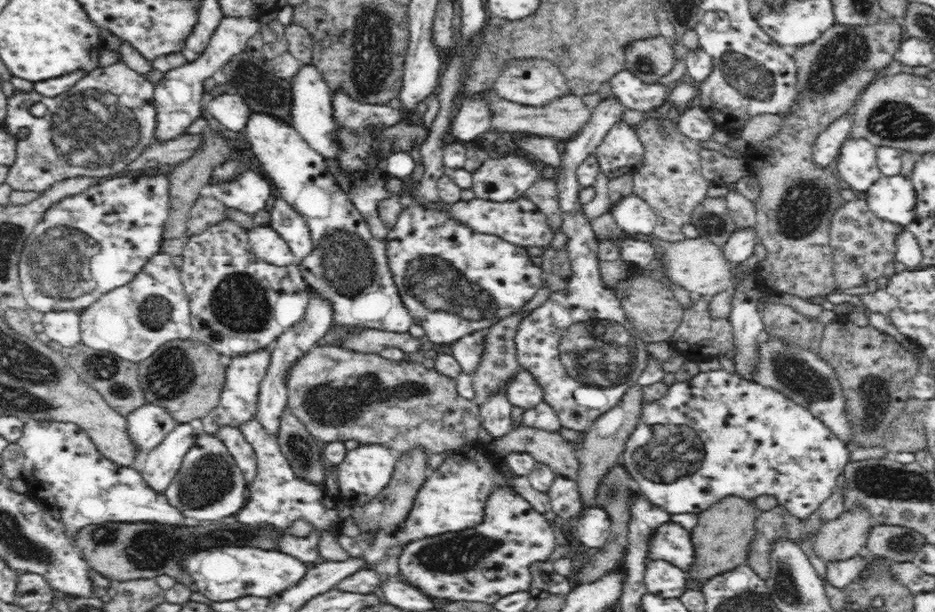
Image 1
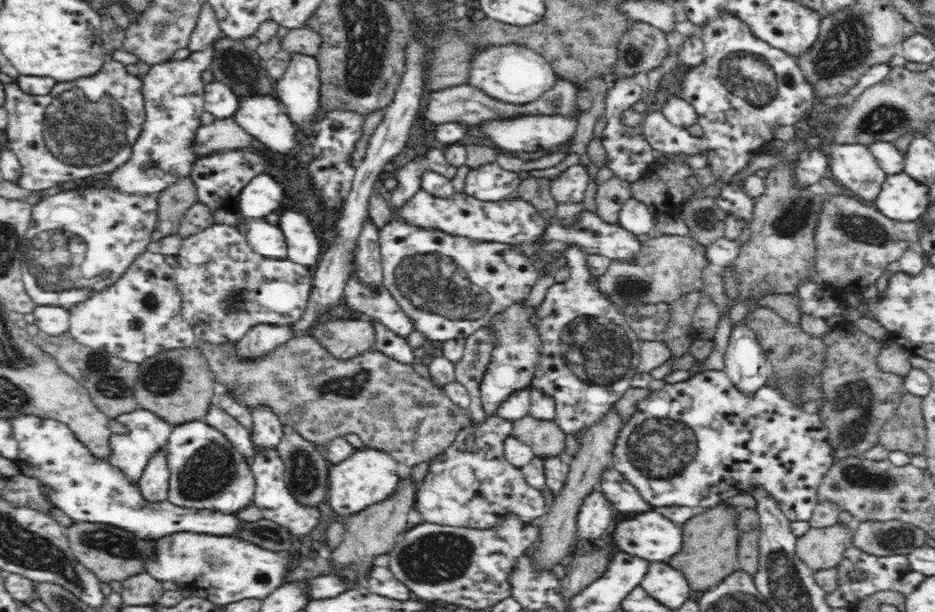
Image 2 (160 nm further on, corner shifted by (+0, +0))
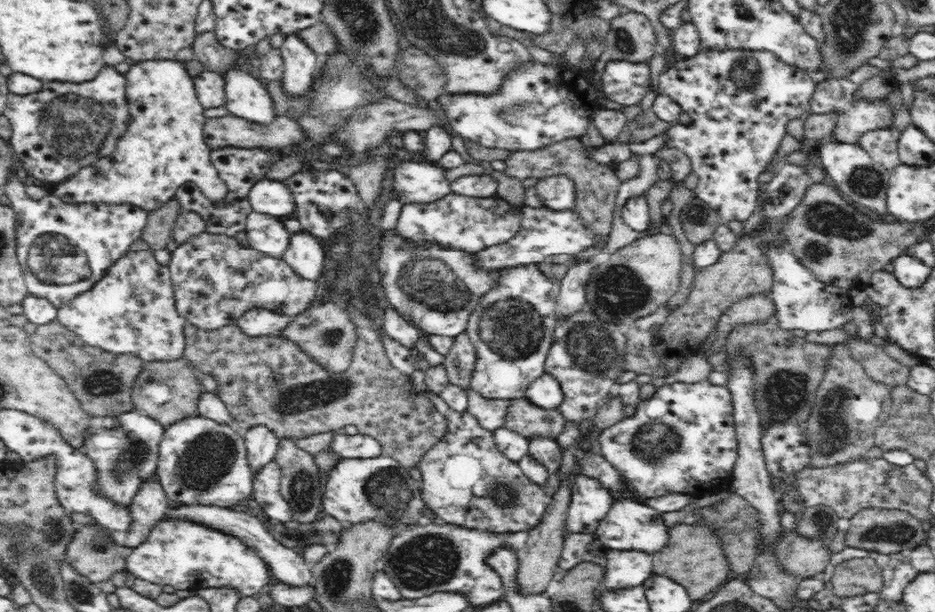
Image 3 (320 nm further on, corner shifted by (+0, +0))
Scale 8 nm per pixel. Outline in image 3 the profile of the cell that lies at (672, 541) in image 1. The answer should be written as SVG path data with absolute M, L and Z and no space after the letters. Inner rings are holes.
M616 497L611 510L599 523L594 534L612 551L641 551L650 555L663 551L668 545L670 529L662 522L661 513L654 508L634 499Z

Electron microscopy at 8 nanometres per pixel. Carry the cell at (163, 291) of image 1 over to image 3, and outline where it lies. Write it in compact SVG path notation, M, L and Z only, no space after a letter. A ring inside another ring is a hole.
M129 250L126 255L116 260L114 264L107 268L104 272L102 279L99 279L90 290L79 293L75 299L63 304L62 307L58 307L56 310L57 323L63 325L66 329L78 336L81 342L81 346L84 348L97 347L108 352L114 352L124 355L136 355L144 361L171 361L179 359L183 356L184 352L184 328L188 324L175 307L175 287L172 285L172 276L170 275L169 267L166 265L159 265L154 259L152 250Z

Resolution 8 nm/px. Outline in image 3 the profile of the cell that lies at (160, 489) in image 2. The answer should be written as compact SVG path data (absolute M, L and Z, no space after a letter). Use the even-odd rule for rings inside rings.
M159 480L146 481L129 506L131 510L131 529L121 534L121 544L125 548L138 548L147 539L158 522L165 522L165 514L170 509Z

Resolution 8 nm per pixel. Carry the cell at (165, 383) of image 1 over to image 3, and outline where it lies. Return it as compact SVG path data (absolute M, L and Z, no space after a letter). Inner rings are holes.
M186 356L171 361L145 361L131 392L134 408L165 427L190 416L199 416L196 404L203 389L198 377L199 373Z

